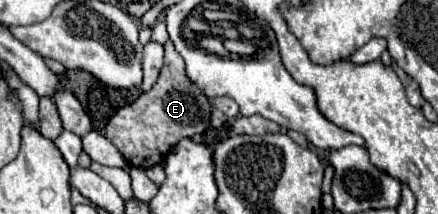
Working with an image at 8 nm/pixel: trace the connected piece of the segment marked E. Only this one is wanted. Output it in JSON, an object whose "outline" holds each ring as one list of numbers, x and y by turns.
{"outline":[[165,43,165,65,157,77,151,91,139,95,133,105,121,107,107,123,105,137,121,151,131,167,149,169,159,165,169,153,171,145,185,137,195,137,205,133,211,125,211,101,205,93,193,85,185,73,185,61,175,51,173,43]]}

